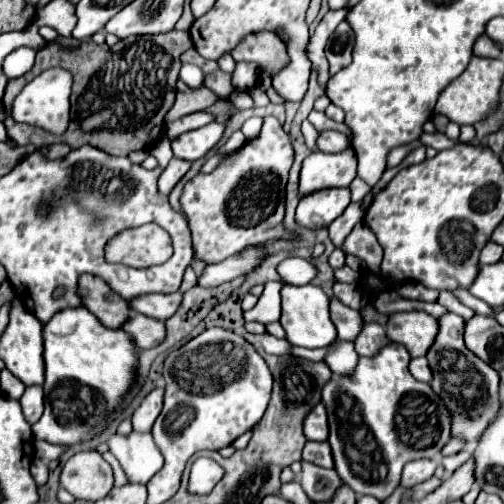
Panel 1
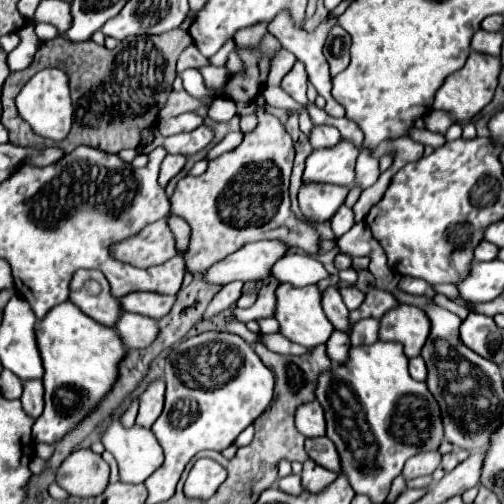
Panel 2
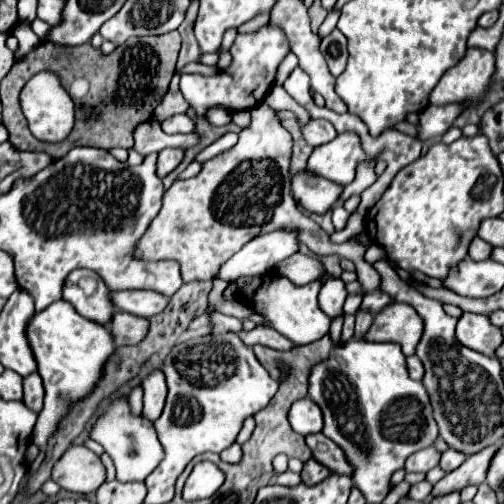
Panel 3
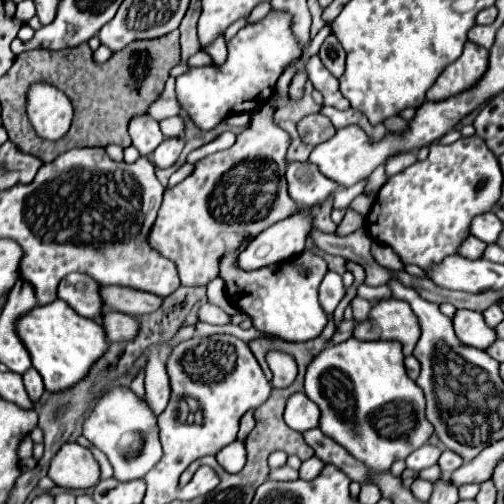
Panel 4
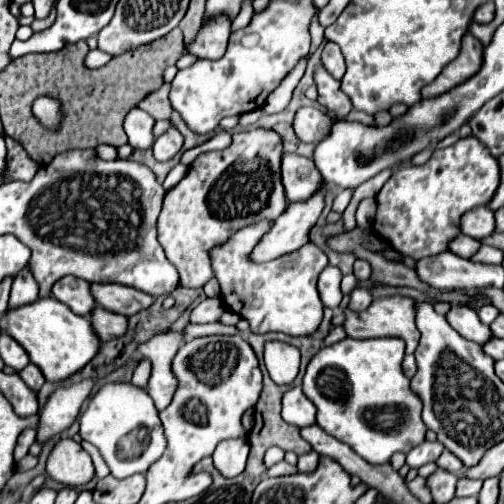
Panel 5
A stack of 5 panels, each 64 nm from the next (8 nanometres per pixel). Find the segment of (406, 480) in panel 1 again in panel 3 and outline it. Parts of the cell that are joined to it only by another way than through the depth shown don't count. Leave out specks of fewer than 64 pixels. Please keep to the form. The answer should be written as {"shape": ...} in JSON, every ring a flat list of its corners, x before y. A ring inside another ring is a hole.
{"shape":[[432,446,432,448,426,448,426,450,414,452,406,460,406,472,424,472,426,474,434,466,438,466,438,462,440,462,440,452]]}

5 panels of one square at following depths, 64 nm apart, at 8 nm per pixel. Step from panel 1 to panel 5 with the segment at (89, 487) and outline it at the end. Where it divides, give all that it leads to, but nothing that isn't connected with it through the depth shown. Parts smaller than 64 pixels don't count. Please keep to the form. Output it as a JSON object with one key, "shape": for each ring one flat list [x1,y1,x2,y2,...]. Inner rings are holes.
{"shape":[[62,438,54,446,46,464,46,472,52,480,70,488,88,484,96,474,90,454,72,438]]}

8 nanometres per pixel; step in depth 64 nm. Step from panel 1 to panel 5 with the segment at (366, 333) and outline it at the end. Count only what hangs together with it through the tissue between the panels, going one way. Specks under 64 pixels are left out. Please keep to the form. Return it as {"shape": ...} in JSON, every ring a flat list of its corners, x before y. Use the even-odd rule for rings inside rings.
{"shape":[[356,288,356,290,352,292,352,298,350,298,348,308,354,310,354,312,364,312,370,304,372,304,372,296,370,296,370,292,368,292,366,288]]}

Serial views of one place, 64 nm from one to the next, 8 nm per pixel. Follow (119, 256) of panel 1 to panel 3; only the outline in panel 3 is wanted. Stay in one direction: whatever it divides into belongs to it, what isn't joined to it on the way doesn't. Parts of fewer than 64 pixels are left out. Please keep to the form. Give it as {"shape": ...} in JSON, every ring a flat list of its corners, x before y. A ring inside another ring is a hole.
{"shape":[[266,104,250,110,252,122,240,132,234,148,218,154,202,164,202,172,190,180,176,180,164,194,164,206,152,220,144,236,134,246,134,256,140,260,176,260,180,262,184,282,210,280,216,268,236,254,256,236,288,230,298,232,298,242,308,246,316,256,338,254,356,264,358,282,366,292,380,286,378,272,364,262,366,248,354,240,330,244,328,234,308,216,300,214,290,192,290,158,292,136,280,124,276,112]]}

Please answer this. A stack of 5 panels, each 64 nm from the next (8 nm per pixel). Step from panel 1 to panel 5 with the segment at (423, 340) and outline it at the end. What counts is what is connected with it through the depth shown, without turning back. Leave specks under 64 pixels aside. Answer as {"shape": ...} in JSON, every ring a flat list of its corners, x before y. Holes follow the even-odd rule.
{"shape":[[388,296,388,298,378,298,370,304,370,308,366,312,352,312,352,310,344,310,346,314,346,334,350,338,402,338,406,342,406,354,414,354,418,340,420,340,420,332,414,324,414,300,408,296]]}

